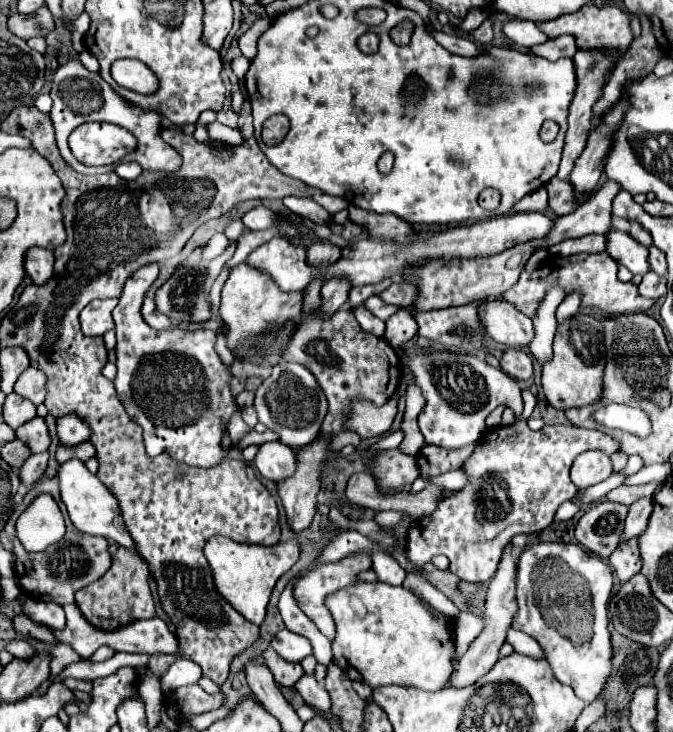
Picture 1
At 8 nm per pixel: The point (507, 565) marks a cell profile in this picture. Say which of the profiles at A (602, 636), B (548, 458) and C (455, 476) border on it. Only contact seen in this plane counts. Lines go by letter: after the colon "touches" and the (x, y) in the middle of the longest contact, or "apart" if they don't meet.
A: touches (515, 591)
B: touches (498, 563)
C: apart

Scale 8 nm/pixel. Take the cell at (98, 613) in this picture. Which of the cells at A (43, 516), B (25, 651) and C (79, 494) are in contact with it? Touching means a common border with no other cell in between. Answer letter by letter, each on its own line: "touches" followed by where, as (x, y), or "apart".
A: apart
B: apart
C: touches (126, 548)

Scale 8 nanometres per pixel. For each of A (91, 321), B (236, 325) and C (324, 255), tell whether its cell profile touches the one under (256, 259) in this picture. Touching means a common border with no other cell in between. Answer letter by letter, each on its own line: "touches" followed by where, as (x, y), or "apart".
A: apart
B: touches (271, 279)
C: touches (308, 262)

